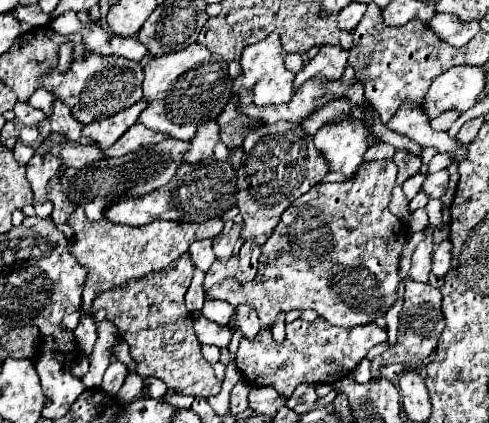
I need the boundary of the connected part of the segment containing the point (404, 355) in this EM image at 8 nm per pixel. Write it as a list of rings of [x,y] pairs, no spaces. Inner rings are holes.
[[[409,276],[403,278],[405,282],[405,294],[403,294],[403,308],[399,312],[399,338],[397,344],[387,348],[381,356],[377,356],[371,362],[371,374],[373,380],[379,380],[379,370],[389,364],[403,364],[403,366],[415,366],[421,360],[425,360],[439,342],[441,330],[443,330],[443,314],[441,314],[441,290],[433,288],[431,284],[421,284],[411,280]]]

